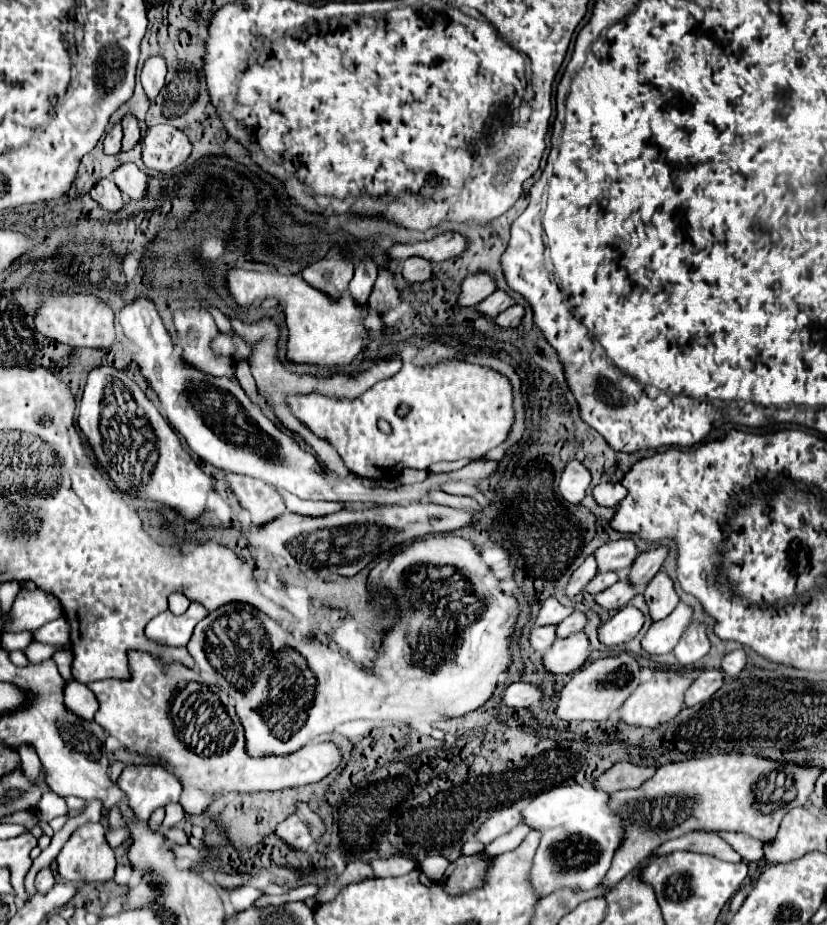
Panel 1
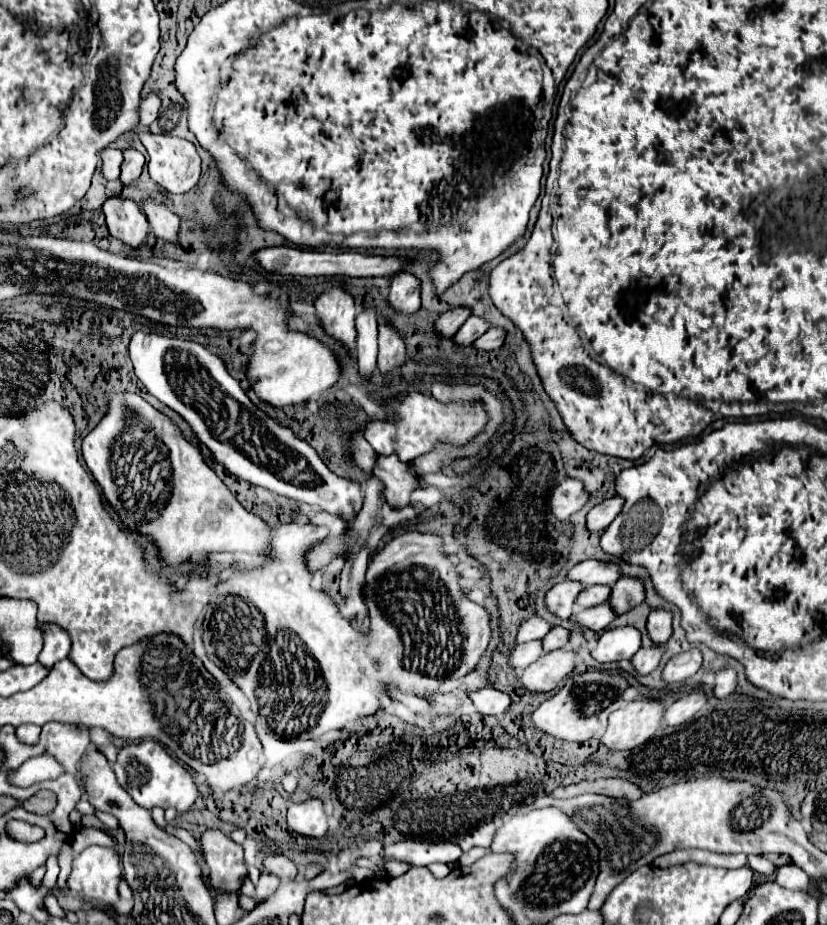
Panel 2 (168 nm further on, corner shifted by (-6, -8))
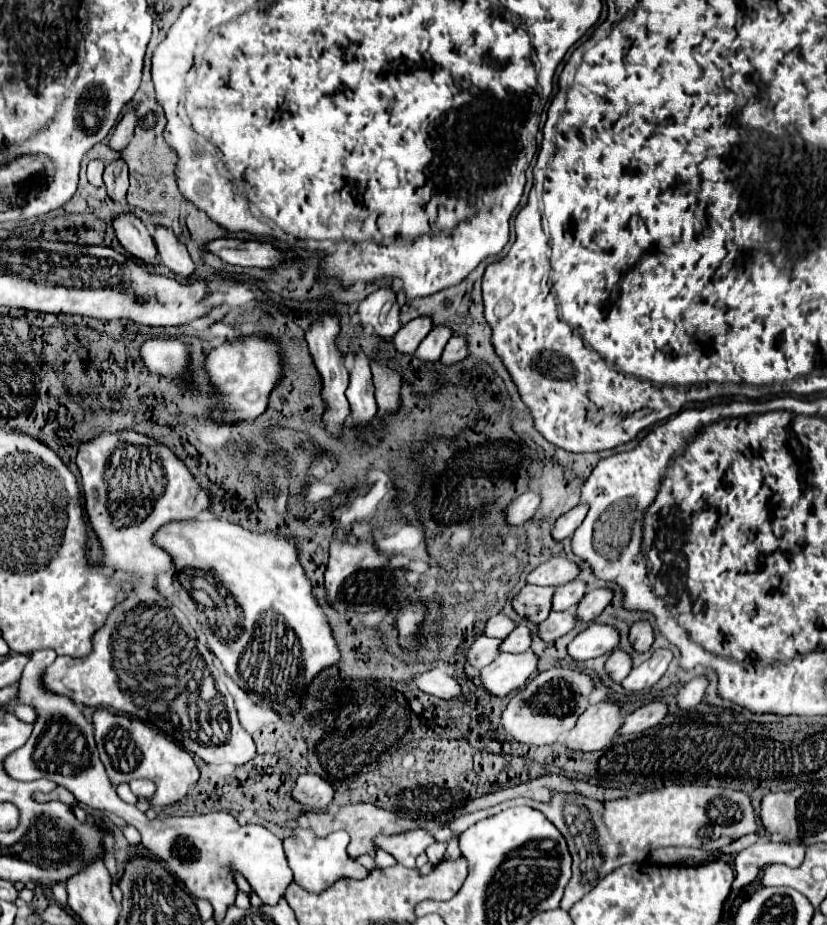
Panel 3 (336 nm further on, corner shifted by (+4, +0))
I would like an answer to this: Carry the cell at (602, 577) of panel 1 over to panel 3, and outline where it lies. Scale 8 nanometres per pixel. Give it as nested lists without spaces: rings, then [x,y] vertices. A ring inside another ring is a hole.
[[[575,578],[573,582],[567,582],[565,586],[557,586],[553,596],[553,610],[577,608],[577,602],[581,602],[585,592],[587,592],[587,584],[579,578]]]

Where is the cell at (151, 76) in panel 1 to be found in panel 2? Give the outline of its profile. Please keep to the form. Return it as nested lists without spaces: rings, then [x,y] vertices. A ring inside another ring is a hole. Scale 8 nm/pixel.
[[[149,94],[139,106],[139,124],[149,126],[157,118],[159,106],[161,106],[161,100],[155,94]]]

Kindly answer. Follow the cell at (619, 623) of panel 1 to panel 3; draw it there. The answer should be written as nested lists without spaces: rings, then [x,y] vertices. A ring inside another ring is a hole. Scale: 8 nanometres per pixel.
[[[589,624],[583,632],[575,636],[569,644],[567,652],[573,660],[589,660],[603,656],[605,652],[613,652],[619,646],[619,630],[605,624]]]

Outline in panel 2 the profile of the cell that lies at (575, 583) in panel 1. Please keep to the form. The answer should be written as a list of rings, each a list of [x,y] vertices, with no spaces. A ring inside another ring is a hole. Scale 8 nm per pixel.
[[[559,582],[555,584],[551,590],[547,590],[545,594],[545,606],[551,614],[555,614],[557,618],[569,618],[573,614],[573,604],[575,598],[579,594],[579,590],[583,590],[583,586],[579,586],[577,582]]]

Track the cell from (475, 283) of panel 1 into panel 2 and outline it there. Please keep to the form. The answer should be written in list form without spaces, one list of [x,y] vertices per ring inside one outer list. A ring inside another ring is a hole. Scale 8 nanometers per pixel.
[[[463,308],[449,310],[449,312],[445,312],[445,314],[441,314],[441,316],[437,318],[437,322],[435,322],[435,326],[433,326],[433,328],[435,328],[435,334],[437,334],[439,338],[451,338],[467,318],[469,318],[469,314],[467,314],[467,310],[463,310]]]

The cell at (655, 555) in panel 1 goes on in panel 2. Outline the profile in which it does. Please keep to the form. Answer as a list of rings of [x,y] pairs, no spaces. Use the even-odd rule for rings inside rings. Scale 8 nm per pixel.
[[[619,578],[615,582],[615,586],[611,588],[611,596],[609,596],[609,606],[611,610],[619,616],[631,608],[635,608],[637,604],[641,604],[645,598],[643,594],[643,584],[635,578]]]

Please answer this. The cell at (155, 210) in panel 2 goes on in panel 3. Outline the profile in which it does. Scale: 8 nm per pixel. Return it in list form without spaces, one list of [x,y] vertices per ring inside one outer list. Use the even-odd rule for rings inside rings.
[[[155,226],[153,230],[153,240],[159,252],[161,262],[177,276],[189,278],[193,274],[193,260],[187,252],[187,248],[181,244],[181,240],[173,234],[173,230],[169,230],[167,226]]]

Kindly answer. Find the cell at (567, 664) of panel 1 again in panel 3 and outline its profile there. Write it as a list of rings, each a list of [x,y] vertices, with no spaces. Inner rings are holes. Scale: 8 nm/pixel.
[[[535,652],[523,654],[499,654],[489,666],[481,670],[481,680],[485,690],[495,696],[507,696],[527,684],[529,676],[537,670],[539,656]]]

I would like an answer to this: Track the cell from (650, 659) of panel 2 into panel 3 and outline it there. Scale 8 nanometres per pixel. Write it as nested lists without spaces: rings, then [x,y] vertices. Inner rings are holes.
[[[615,650],[609,660],[605,662],[605,668],[609,672],[609,676],[615,680],[615,682],[623,682],[629,672],[631,672],[631,656],[625,652],[625,650]]]

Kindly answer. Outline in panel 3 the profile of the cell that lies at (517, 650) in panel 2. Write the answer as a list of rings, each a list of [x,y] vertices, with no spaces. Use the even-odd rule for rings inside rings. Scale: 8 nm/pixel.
[[[479,636],[475,638],[473,646],[469,648],[467,652],[467,660],[471,666],[477,666],[477,668],[483,668],[487,666],[489,662],[493,662],[493,658],[497,658],[501,654],[499,646],[501,646],[503,640],[499,638],[489,638],[489,636]]]

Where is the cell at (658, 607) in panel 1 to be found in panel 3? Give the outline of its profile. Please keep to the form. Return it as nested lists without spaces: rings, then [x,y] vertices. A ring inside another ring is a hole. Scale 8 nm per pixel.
[[[639,620],[631,626],[631,634],[629,634],[629,640],[633,644],[635,650],[639,652],[645,652],[651,648],[655,636],[653,636],[653,626],[647,622],[647,620]]]

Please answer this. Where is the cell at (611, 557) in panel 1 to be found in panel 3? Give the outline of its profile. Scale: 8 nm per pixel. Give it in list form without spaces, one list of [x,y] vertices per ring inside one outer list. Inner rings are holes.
[[[557,556],[557,558],[543,562],[541,566],[537,566],[527,576],[527,582],[537,584],[537,586],[561,586],[561,584],[575,580],[579,576],[579,572],[581,572],[579,564],[575,564],[569,558]]]

